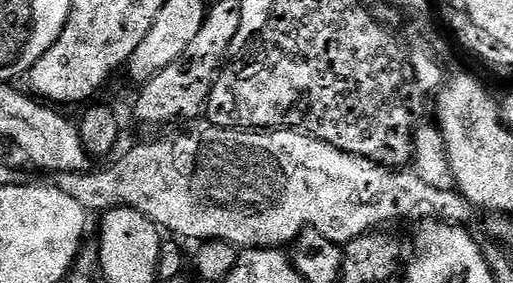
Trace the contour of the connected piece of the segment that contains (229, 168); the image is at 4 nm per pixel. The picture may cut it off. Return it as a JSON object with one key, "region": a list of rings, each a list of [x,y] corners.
{"region":[[[204,127],[205,129],[193,129],[190,133],[181,133],[177,138],[169,137],[166,141],[153,141],[150,145],[137,145],[134,149],[129,149],[125,154],[122,155],[121,158],[118,159],[117,162],[114,163],[110,169],[97,169],[94,168],[92,171],[86,171],[84,173],[54,173],[51,177],[51,183],[55,188],[59,191],[63,191],[63,195],[71,195],[71,199],[75,199],[75,203],[79,203],[84,207],[87,211],[93,211],[93,209],[101,209],[100,211],[108,211],[111,209],[134,209],[135,211],[139,211],[144,215],[147,219],[151,219],[153,224],[160,227],[162,230],[168,231],[170,229],[170,234],[176,235],[178,238],[186,239],[185,237],[190,237],[193,240],[193,243],[200,243],[203,241],[225,241],[229,245],[235,245],[240,247],[242,250],[246,249],[271,249],[274,247],[285,247],[290,243],[296,241],[297,237],[306,227],[310,229],[314,229],[315,231],[319,231],[319,235],[327,235],[327,239],[331,239],[336,243],[336,245],[340,245],[344,247],[348,241],[353,241],[357,237],[363,236],[365,233],[376,230],[378,227],[385,227],[385,224],[388,221],[397,221],[400,217],[417,217],[416,219],[436,219],[439,221],[445,222],[446,225],[459,225],[462,227],[468,226],[470,223],[469,220],[475,216],[475,210],[473,204],[470,203],[468,199],[462,195],[462,193],[458,193],[453,189],[449,190],[439,190],[436,187],[431,187],[428,183],[423,183],[421,179],[419,179],[419,175],[412,171],[402,171],[397,167],[390,167],[387,165],[381,164],[380,161],[372,161],[371,159],[367,159],[366,157],[360,157],[359,155],[355,155],[354,153],[348,153],[347,151],[343,151],[339,147],[335,147],[334,145],[328,145],[326,141],[320,141],[318,137],[310,135],[305,131],[298,131],[295,129],[275,129],[272,131],[250,131],[248,129],[218,129],[216,127]]]}

